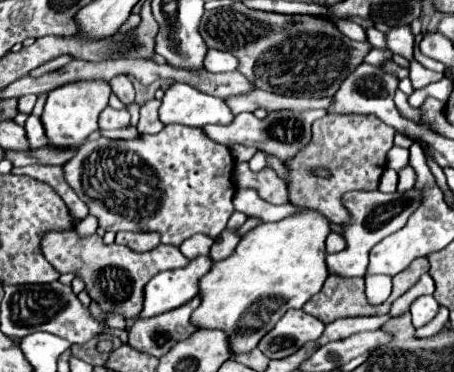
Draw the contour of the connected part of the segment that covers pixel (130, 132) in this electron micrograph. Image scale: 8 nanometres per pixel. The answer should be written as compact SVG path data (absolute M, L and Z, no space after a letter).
M129 125L128 127L121 129L103 130L101 134L103 134L103 136L107 136L107 138L124 139L124 140L130 140L139 136L137 128L132 125Z

